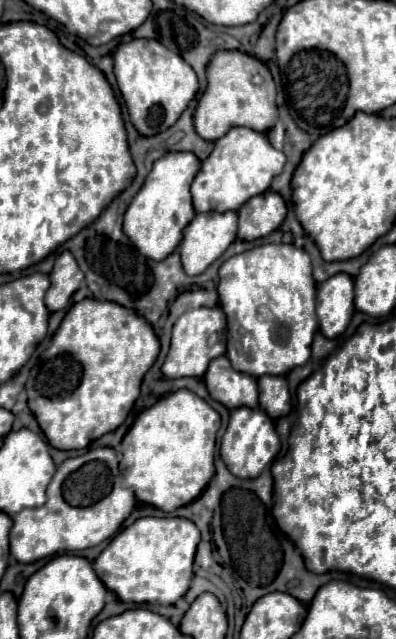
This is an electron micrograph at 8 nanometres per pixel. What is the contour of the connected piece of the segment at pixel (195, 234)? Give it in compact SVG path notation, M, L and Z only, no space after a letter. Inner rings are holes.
M236 212L196 214L180 244L182 266L188 276L202 274L236 240Z

